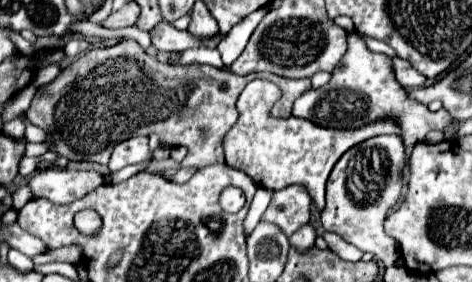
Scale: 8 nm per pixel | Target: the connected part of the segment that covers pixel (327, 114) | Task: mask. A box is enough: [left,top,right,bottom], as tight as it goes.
[293,34,453,146]

